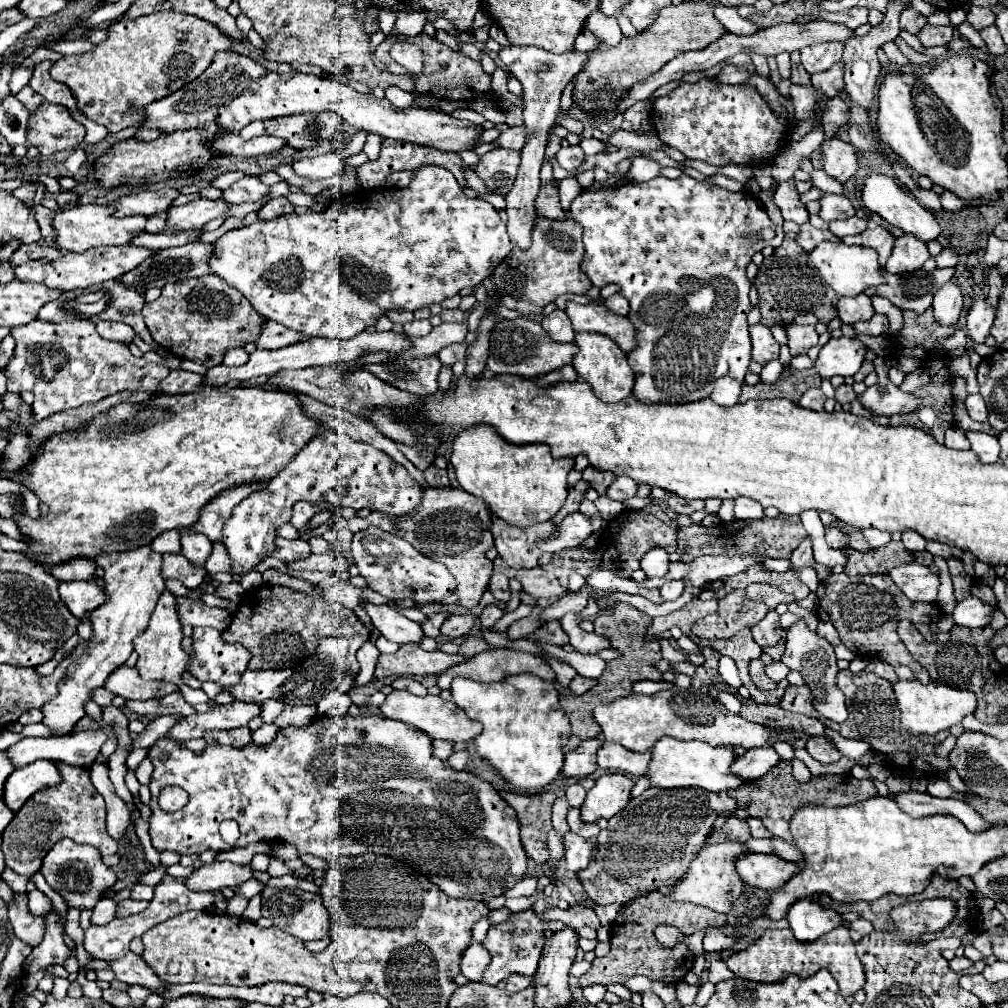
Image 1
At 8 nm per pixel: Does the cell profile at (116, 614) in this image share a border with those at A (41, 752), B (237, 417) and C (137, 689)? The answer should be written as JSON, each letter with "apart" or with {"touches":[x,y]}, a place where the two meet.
{"A":{"touches":[65,734]},"B":{"touches":[120,552]},"C":{"touches":[111,673]}}

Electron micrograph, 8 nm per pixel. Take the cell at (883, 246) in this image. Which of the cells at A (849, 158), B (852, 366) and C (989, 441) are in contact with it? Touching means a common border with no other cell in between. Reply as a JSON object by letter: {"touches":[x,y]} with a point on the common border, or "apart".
{"A":"apart","B":"apart","C":"apart"}

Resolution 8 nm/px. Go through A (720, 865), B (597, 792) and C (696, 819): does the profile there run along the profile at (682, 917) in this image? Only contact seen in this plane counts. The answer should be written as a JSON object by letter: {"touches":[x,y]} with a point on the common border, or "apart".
{"A":{"touches":[696,904]},"B":"apart","C":{"touches":[644,894]}}

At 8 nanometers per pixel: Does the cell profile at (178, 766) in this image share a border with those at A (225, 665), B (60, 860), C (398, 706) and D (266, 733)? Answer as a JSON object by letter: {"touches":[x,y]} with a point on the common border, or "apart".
{"A":"apart","B":"apart","C":{"touches":[407,724]},"D":{"touches":[266,744]}}

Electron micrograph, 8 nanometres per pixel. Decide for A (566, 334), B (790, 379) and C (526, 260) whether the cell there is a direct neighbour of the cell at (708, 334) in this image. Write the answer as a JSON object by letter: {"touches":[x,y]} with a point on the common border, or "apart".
{"A":"apart","B":{"touches":[740,392]},"C":{"touches":[584,251]}}

